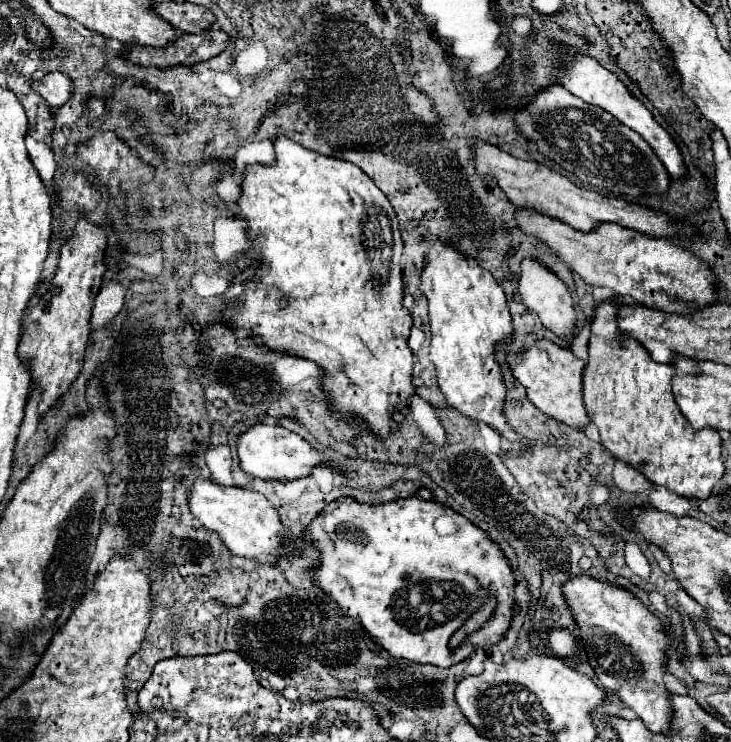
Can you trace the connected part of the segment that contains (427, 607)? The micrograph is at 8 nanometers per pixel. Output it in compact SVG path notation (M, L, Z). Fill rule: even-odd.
M412 496L398 502L368 506L352 498L342 498L328 504L312 520L310 528L306 530L306 540L316 544L320 550L322 562L314 572L318 586L330 598L334 598L350 618L358 620L374 638L374 642L388 650L394 658L450 668L470 658L478 646L498 644L508 632L514 614L518 612L514 598L516 578L504 552L466 516L434 500L420 500ZM490 594L494 594L498 600L494 618L490 618L484 628L468 636L458 650L450 650L448 642L452 634L486 602Z

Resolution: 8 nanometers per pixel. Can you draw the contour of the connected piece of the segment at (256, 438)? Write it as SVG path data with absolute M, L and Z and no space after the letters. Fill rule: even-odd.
M256 424L250 426L244 434L238 438L238 456L240 466L244 472L264 478L264 480L298 480L310 476L312 468L316 466L328 466L336 472L340 468L334 460L330 460L326 454L314 450L310 442L306 442L302 436L282 428L282 426L268 426L268 424Z

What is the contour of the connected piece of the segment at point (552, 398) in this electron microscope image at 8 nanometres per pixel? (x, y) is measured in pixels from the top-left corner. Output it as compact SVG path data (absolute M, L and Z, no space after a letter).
M536 340L522 356L506 356L514 378L526 388L528 400L546 416L564 422L576 430L590 424L586 408L582 404L582 370L584 362L568 348L560 348L550 340Z

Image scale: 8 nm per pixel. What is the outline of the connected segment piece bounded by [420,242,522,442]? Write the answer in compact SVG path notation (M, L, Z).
M436 242L422 272L420 290L428 298L432 332L430 360L438 370L438 386L448 406L456 408L468 420L490 426L510 442L522 440L502 412L506 386L502 366L496 362L494 354L496 346L514 334L502 286L488 270L470 264L464 254L456 252L456 246Z

